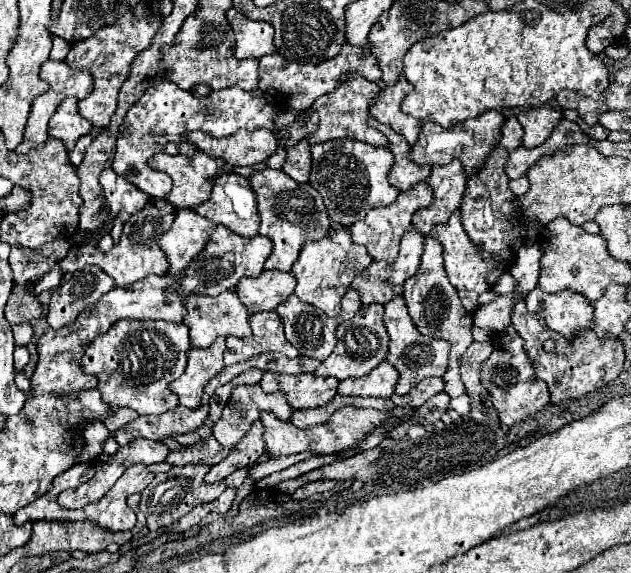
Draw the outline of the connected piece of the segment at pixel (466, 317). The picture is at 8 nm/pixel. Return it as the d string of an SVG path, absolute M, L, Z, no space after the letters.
M425 237L425 251L421 255L421 265L419 265L419 273L415 273L415 277L409 277L403 285L403 297L407 301L409 307L409 315L413 317L417 329L423 335L431 335L431 337L443 337L451 343L451 353L449 353L449 373L457 373L459 367L459 357L463 355L463 351L467 351L467 347L473 343L471 337L471 327L473 327L473 319L471 313L467 313L457 297L457 291L453 289L453 285L449 283L447 275L445 275L445 267L443 267L443 257L441 257L441 245L433 239L433 237Z

